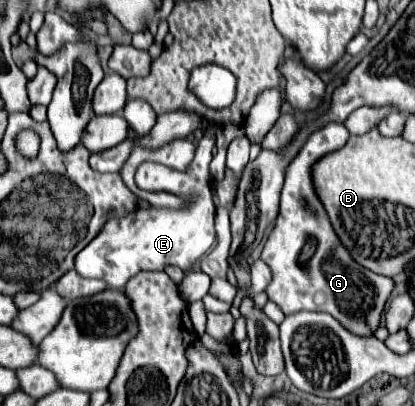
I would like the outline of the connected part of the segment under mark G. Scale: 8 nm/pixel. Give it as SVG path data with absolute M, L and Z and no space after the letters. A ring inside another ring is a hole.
M329 122L327 126L315 130L297 156L291 160L285 172L285 186L281 192L281 208L275 222L275 228L263 248L261 260L265 260L273 270L273 280L267 286L269 298L285 312L295 314L301 310L327 312L343 324L349 332L357 336L373 336L379 328L381 314L385 304L395 288L395 280L367 270L353 260L351 252L341 244L335 234L327 210L319 196L315 194L313 184L313 166L325 156L345 146L349 132L339 122ZM313 244L315 252L309 262L301 264L301 250Z

